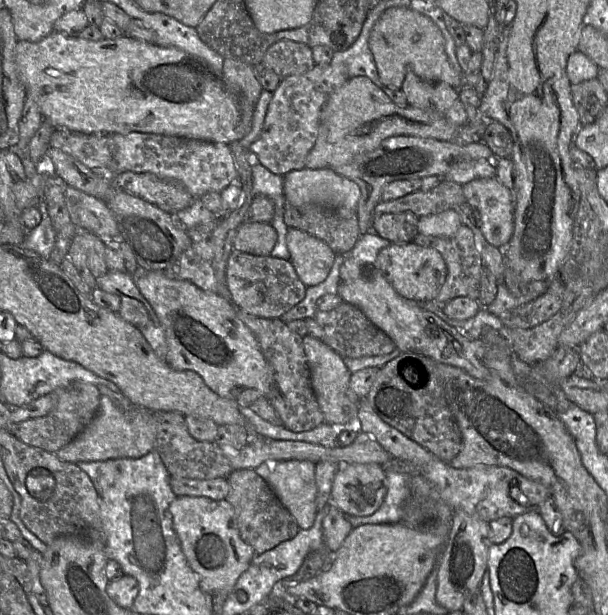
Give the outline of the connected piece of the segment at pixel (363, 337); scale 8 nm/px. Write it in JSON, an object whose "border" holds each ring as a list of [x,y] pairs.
{"border":[[[343,302],[329,311],[318,310],[314,319],[324,330],[325,343],[342,358],[387,355],[397,348],[387,334],[377,328],[359,308],[350,303]]]}

